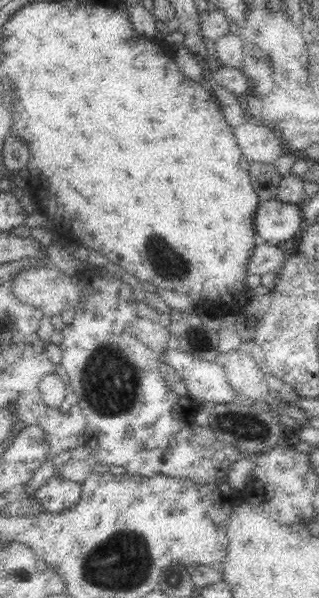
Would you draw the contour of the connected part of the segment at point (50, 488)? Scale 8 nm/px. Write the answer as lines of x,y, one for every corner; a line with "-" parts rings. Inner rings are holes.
57,474
32,493
45,512
62,512
77,505
81,491
81,483
69,481
67,477

